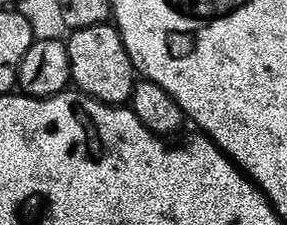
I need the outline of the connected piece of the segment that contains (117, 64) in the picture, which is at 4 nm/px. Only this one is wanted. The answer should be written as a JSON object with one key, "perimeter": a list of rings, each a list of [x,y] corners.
{"perimeter":[[[111,22],[90,25],[73,30],[66,39],[70,57],[71,82],[83,94],[101,103],[124,105],[131,100],[132,90],[138,78],[135,67],[126,53],[126,45],[120,32]]]}

